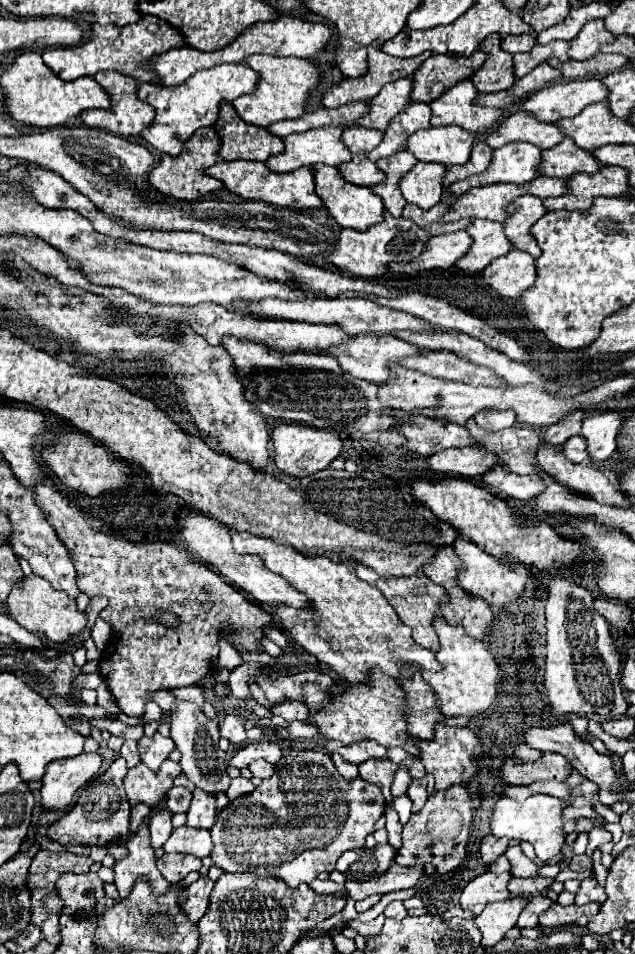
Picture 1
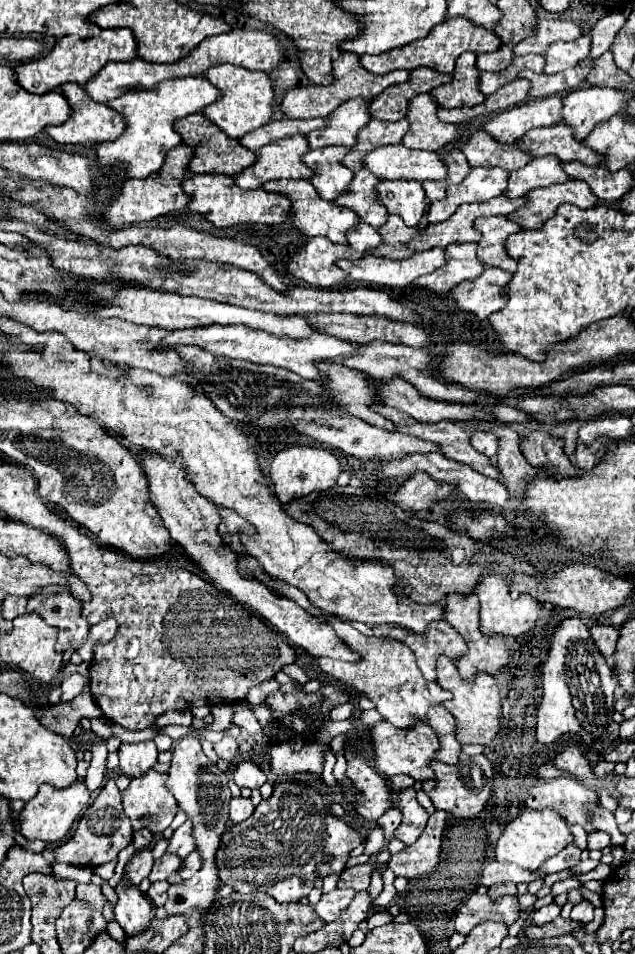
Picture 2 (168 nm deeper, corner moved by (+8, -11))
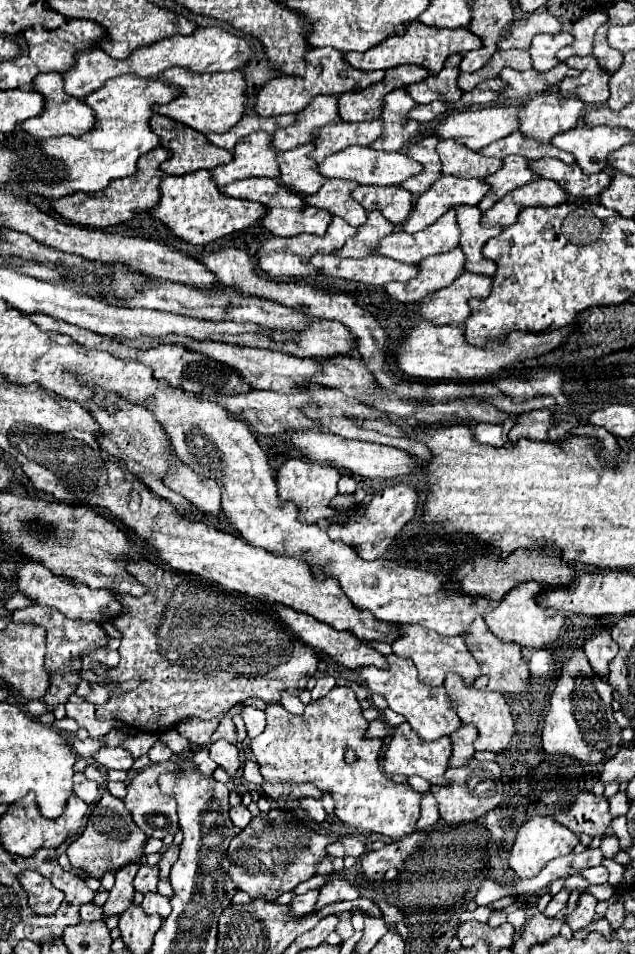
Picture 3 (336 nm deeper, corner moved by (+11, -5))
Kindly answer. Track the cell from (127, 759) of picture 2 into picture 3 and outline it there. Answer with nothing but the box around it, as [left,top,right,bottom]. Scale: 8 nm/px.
[93,745,133,771]

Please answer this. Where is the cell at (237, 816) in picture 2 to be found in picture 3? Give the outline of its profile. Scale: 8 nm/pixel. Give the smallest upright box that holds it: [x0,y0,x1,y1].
[229,805,253,829]

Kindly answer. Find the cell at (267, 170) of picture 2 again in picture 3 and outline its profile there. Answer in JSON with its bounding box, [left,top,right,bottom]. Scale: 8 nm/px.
[211,131,279,185]

